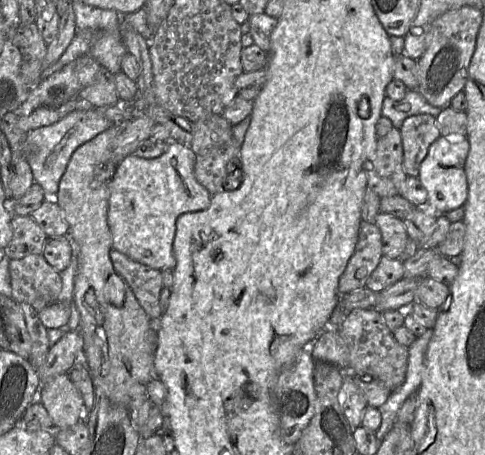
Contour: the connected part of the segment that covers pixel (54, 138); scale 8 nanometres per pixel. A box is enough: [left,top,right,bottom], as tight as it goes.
[26,108,112,203]

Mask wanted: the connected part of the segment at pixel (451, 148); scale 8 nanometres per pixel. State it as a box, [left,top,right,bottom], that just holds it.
[418,136,469,214]

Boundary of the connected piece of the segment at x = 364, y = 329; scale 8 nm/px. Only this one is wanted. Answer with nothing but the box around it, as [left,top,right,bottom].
[339,308,409,392]

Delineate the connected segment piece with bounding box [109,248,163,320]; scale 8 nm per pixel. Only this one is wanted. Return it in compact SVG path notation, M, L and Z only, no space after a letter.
M111 248L109 253L115 272L131 288L140 306L152 320L162 316L159 296L163 288L161 270L132 260Z

